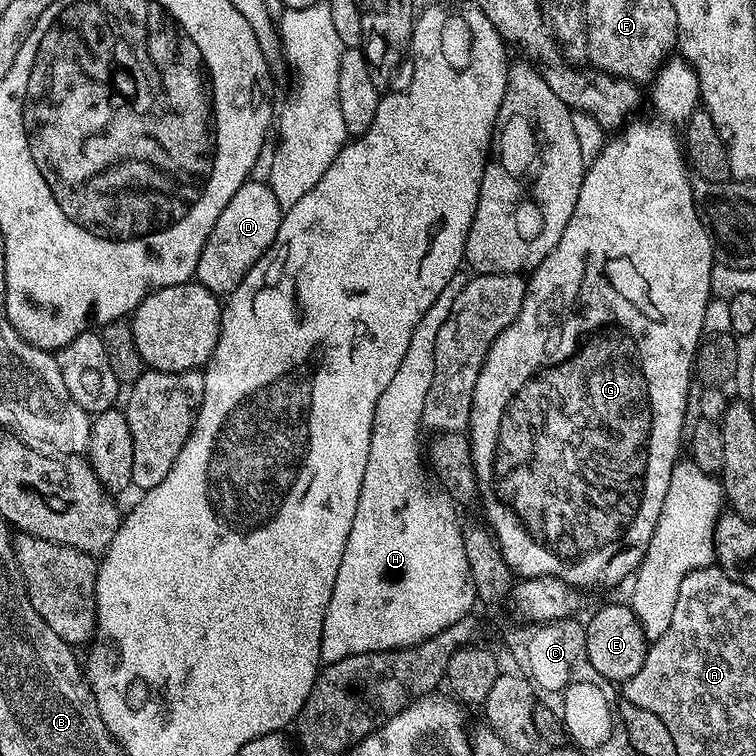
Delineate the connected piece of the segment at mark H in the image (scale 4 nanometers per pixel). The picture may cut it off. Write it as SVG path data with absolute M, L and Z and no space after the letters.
M463 271L456 272L454 278L450 278L450 282L446 282L446 290L442 290L442 294L438 294L438 298L434 298L434 306L430 306L430 310L426 310L426 314L422 314L418 326L414 326L414 334L410 334L410 346L406 346L406 354L402 357L398 371L394 373L394 378L390 378L386 390L382 390L382 394L378 398L378 406L374 406L374 422L370 434L370 458L366 462L366 474L362 474L362 490L358 494L358 510L354 510L354 526L350 526L350 538L346 538L346 550L342 554L342 562L338 566L338 578L334 582L334 590L330 594L330 602L322 626L320 659L324 664L333 664L342 658L350 658L354 654L363 652L389 652L395 648L415 648L423 640L434 638L454 622L469 615L473 611L472 603L477 603L476 587L472 581L470 566L466 562L464 534L461 525L459 523L456 525L456 520L452 517L453 505L443 495L440 497L428 492L427 486L424 485L424 472L420 469L422 456L421 453L419 456L416 446L416 431L421 431L422 428L420 419L422 410L426 406L426 394L430 394L430 382L434 382L434 338L438 338L438 330L442 330L442 322L446 322L446 318L450 318L450 310L458 298L458 294L462 294L462 290L468 285L469 277L464 275Z

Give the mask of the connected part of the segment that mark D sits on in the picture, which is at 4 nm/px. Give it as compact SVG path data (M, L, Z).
M251 178L226 202L226 210L218 214L218 222L214 222L214 230L210 230L210 238L206 238L206 246L198 258L198 266L194 277L195 283L210 290L217 298L227 298L232 291L246 278L246 274L270 250L274 238L278 234L282 209L278 198L272 193L267 183L260 183Z

